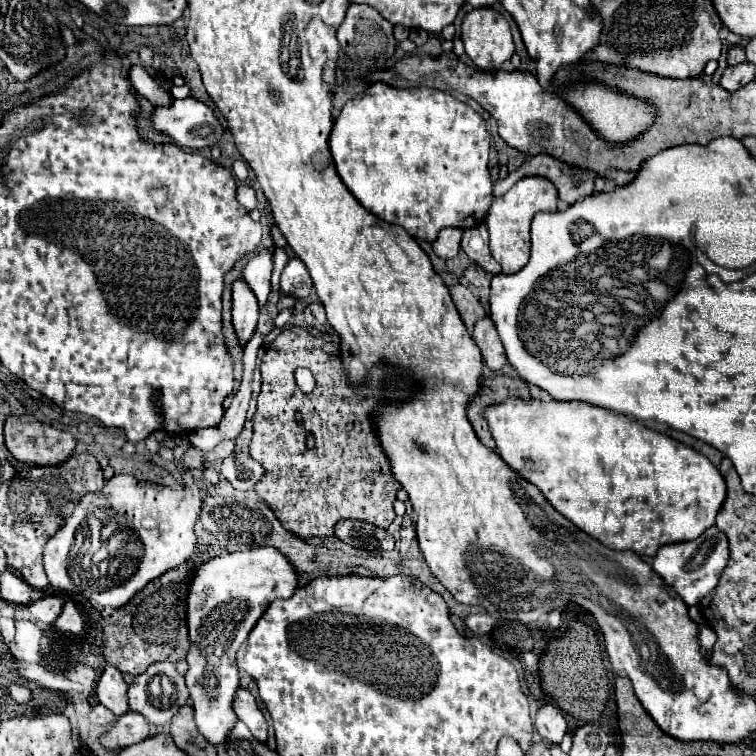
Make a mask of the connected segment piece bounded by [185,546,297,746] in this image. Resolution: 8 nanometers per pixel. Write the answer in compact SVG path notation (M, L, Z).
M271 546L251 548L235 554L221 554L193 570L187 596L187 626L191 636L191 650L187 654L189 670L185 674L185 682L193 700L197 728L211 744L225 744L229 730L237 722L237 716L231 708L235 692L239 688L235 652L245 642L267 606L277 598L293 596L295 588L295 568L277 548Z

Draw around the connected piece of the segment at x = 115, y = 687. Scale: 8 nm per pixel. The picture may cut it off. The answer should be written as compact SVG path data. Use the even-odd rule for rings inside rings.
M107 666L99 686L97 686L97 698L103 706L107 706L115 716L125 714L129 710L127 704L127 684L121 676L121 672L113 666Z

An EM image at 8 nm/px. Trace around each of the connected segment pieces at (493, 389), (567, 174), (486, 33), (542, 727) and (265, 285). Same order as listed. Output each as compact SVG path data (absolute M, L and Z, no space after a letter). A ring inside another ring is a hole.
M495 372L495 376L491 378L485 376L481 380L481 390L469 400L467 406L467 418L477 434L477 438L491 450L495 450L495 442L491 438L491 432L487 428L487 422L483 418L483 410L491 404L491 402L501 402L507 396L519 396L519 398L529 398L529 388L527 384L519 378L519 376L507 376L501 372Z
M537 154L523 162L505 179L496 180L493 183L493 196L502 196L523 176L549 178L559 190L559 200L563 200L565 204L573 204L595 192L595 174L591 170L581 170L549 154Z
M493 8L471 10L463 20L461 40L465 54L481 70L501 68L515 52L509 22Z
M545 704L539 708L539 712L535 716L535 730L549 744L559 744L567 732L567 722L557 706Z
M259 248L243 270L243 278L255 292L259 306L267 304L271 292L271 272L273 272L273 250L269 248Z

